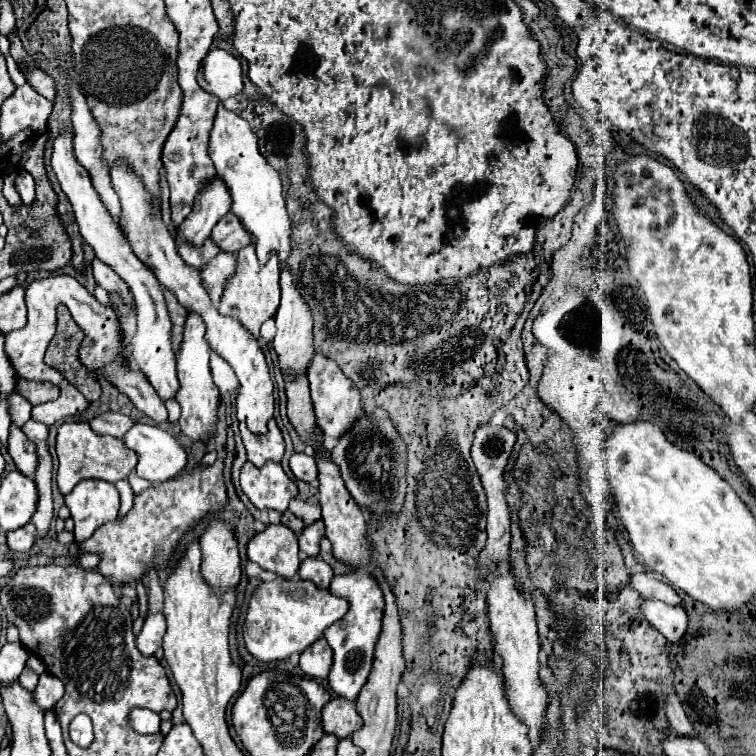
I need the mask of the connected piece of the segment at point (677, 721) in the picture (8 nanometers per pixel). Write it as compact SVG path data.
M672 694L668 698L668 704L664 704L664 706L666 706L666 716L668 716L668 722L670 722L670 728L676 730L676 734L696 736L696 732L694 732L694 728L692 728L692 724L690 724L690 720L688 720L688 716L686 716L676 694Z

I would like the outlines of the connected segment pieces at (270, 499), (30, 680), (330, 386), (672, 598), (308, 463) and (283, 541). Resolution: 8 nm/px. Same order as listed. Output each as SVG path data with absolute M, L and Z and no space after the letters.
M246 462L240 470L240 486L250 502L260 510L272 508L284 512L288 502L298 494L296 484L276 462L268 462L264 468L256 468L254 464Z
M26 668L26 670L20 674L18 682L20 682L20 686L24 686L28 692L32 692L32 690L36 688L36 684L38 684L38 674Z
M316 354L312 360L312 366L308 370L308 380L310 380L310 392L312 392L314 412L316 412L320 430L328 440L336 442L340 440L340 436L344 436L342 432L346 432L348 426L356 424L356 420L360 420L360 416L364 414L362 402L360 402L360 390L342 374L342 370L332 360L320 354Z
M642 572L642 574L632 574L630 576L630 582L634 586L634 590L642 596L642 598L650 598L650 600L662 600L662 602L668 602L668 604L680 604L680 596L676 594L676 590L658 580L658 578L652 578L650 574Z
M292 454L290 456L290 470L298 480L316 480L318 470L316 470L316 462L312 454Z
M268 524L248 542L248 558L264 570L292 578L300 566L298 540L284 524Z

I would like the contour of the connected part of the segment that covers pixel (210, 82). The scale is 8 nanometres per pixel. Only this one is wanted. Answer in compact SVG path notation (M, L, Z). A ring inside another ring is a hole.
M210 48L202 60L202 70L197 75L197 81L206 92L226 100L242 90L242 64L226 50Z

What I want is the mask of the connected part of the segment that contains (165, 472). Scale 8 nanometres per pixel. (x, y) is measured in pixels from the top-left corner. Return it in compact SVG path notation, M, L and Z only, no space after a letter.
M134 424L124 436L124 442L136 452L136 474L144 480L164 482L178 476L186 468L188 456L184 448L172 434L158 426Z

